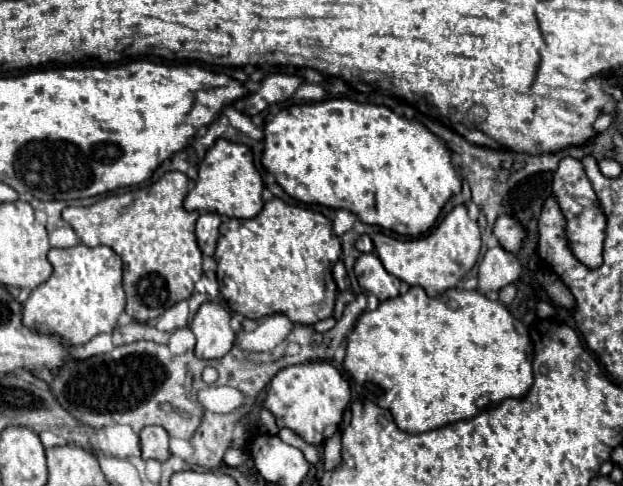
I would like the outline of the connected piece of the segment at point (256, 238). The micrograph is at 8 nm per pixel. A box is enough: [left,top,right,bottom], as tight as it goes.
[213,199,341,325]

